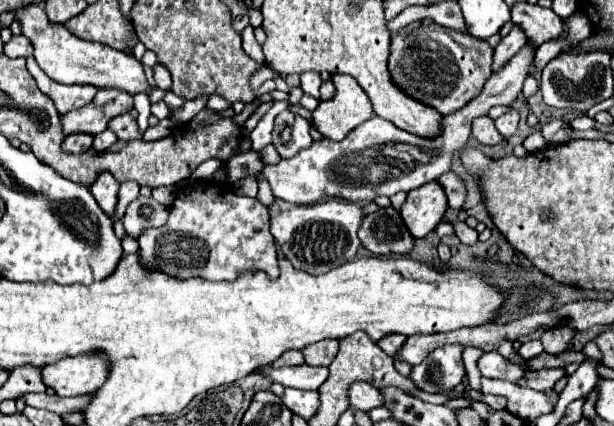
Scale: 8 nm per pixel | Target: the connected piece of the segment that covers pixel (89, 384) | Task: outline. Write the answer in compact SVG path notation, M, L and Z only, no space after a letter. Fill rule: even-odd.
M83 354L61 358L55 364L41 368L43 384L53 388L57 396L81 396L95 392L109 374L105 356Z

